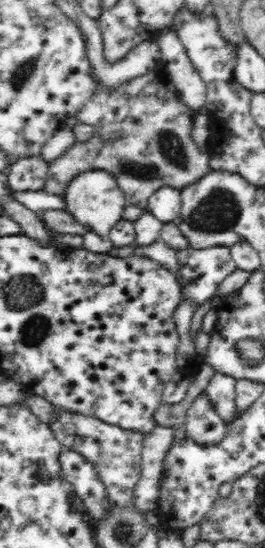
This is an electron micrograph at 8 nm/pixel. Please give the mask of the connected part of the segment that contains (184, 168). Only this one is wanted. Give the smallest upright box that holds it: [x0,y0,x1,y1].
[46,65,209,209]

